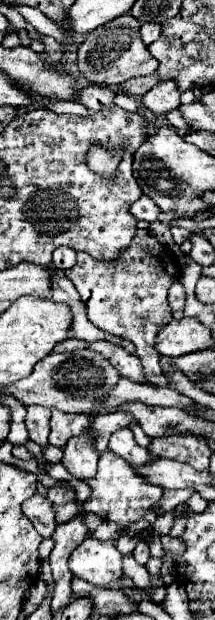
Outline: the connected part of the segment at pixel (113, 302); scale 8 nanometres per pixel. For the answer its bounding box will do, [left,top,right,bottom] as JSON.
[64,229,180,387]

